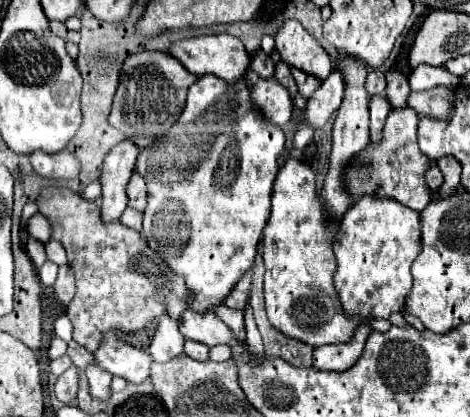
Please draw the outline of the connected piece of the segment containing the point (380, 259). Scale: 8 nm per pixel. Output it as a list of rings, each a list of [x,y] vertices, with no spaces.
[[[362,194],[358,202],[344,214],[338,238],[332,244],[336,256],[334,290],[348,318],[384,318],[388,320],[392,312],[400,310],[404,296],[412,288],[410,266],[420,254],[420,212],[406,208],[398,200],[378,198],[376,194]]]

